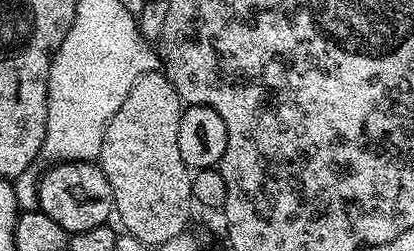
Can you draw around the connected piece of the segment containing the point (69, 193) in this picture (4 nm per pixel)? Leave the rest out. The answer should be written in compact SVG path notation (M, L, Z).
M58 162L47 168L49 170L45 174L41 173L38 178L40 188L38 208L46 216L50 216L50 220L54 220L54 224L58 224L63 230L68 231L69 235L73 235L78 232L86 232L86 228L98 228L105 225L113 217L112 189L108 183L108 177L104 175L104 171L96 162Z

